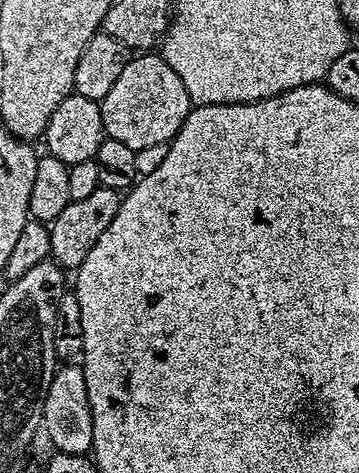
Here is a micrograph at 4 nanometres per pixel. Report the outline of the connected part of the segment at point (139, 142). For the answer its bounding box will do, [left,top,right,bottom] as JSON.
[100,54,192,152]

